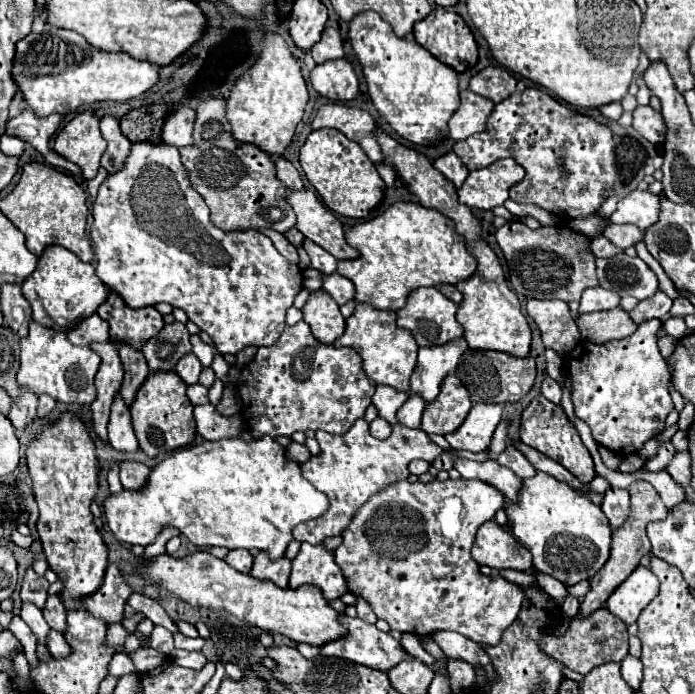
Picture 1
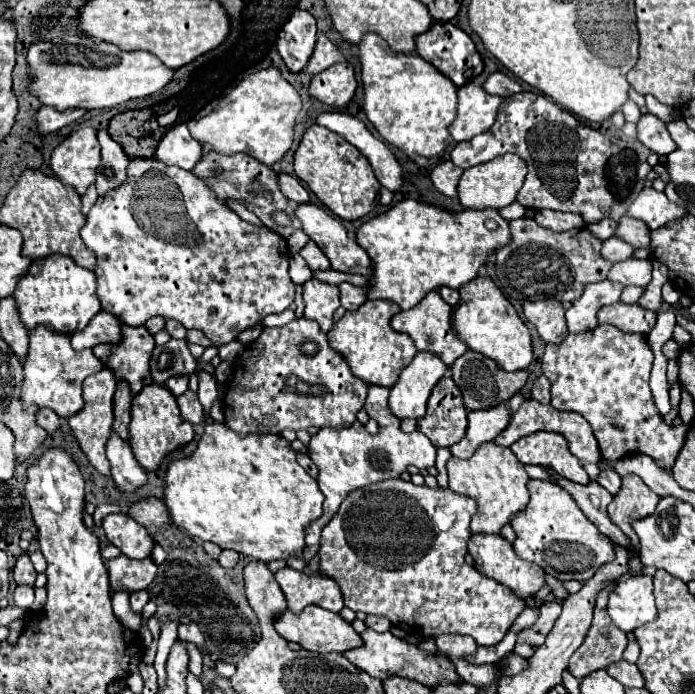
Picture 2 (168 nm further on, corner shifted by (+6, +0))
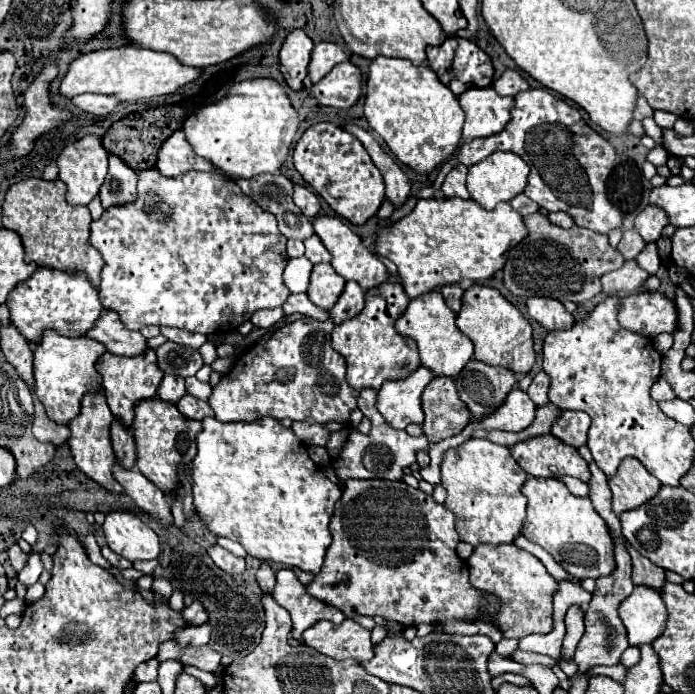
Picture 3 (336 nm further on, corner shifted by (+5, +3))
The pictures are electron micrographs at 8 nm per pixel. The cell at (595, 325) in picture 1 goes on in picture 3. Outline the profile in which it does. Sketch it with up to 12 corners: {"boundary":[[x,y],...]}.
{"boundary":[[659,291],[621,299],[619,325],[643,337],[671,333],[677,309]]}

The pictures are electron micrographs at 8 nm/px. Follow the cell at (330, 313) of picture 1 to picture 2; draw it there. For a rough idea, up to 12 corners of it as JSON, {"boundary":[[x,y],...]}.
{"boundary":[[310,278],[304,284],[304,316],[320,330],[332,328],[340,306],[336,284]]}

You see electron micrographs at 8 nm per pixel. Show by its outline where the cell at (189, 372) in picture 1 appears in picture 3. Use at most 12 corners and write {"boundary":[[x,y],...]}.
{"boundary":[[165,375],[157,395],[177,403],[185,395],[185,379]]}

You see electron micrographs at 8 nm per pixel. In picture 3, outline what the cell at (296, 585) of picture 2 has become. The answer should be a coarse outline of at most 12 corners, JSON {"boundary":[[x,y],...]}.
{"boundary":[[291,569],[277,571],[273,597],[291,613],[291,635],[321,619],[341,623],[337,607],[313,599]]}

